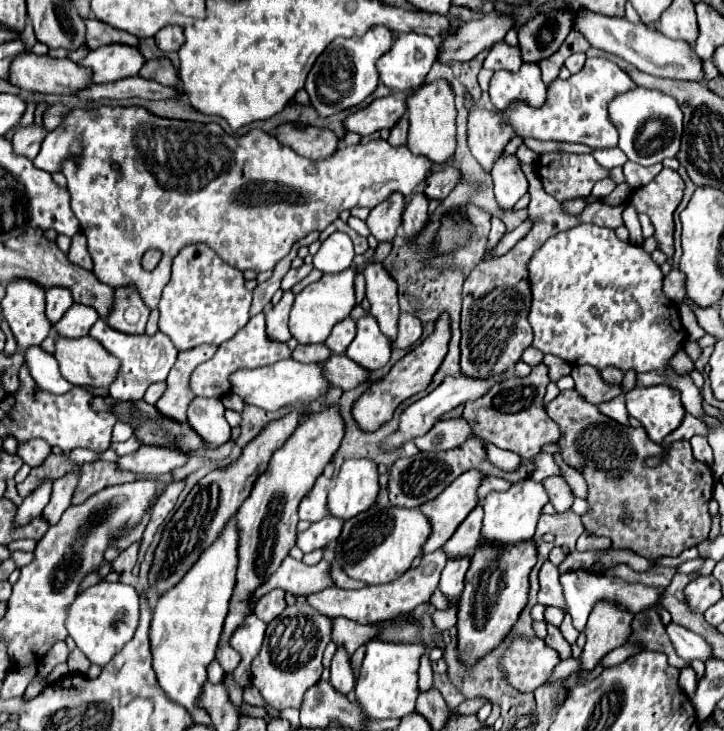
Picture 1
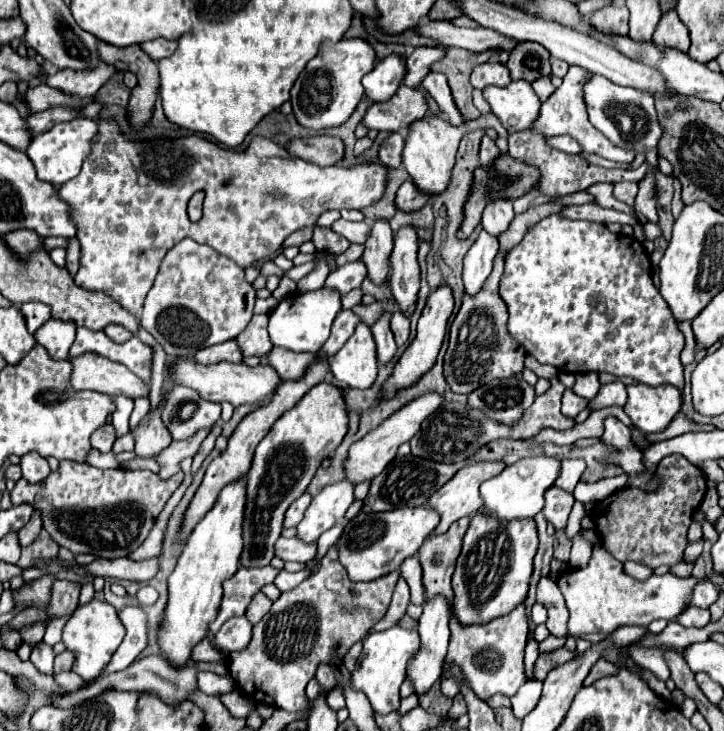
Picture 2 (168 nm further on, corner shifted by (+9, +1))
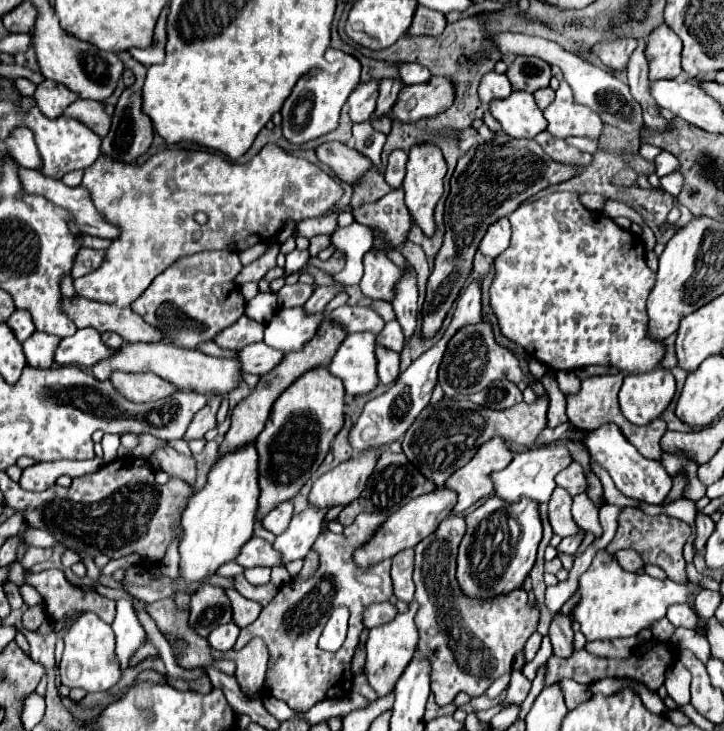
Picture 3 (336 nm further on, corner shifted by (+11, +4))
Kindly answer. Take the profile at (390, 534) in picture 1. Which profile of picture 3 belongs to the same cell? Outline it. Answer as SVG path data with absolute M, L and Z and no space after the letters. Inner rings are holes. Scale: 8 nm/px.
M439 487L427 495L411 499L407 505L403 505L395 513L391 513L387 517L387 521L377 527L377 533L373 533L373 537L369 537L369 541L363 547L357 547L353 551L353 561L357 565L361 565L363 569L367 569L367 567L381 563L383 559L395 557L399 551L403 551L407 547L415 547L421 539L425 539L439 527L439 523L451 513L455 501L457 501L457 495L445 487Z

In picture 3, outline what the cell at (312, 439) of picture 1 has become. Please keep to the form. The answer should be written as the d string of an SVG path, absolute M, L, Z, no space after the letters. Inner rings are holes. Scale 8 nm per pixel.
M317 367L301 375L281 397L275 401L263 433L257 437L255 447L259 453L259 509L257 523L283 501L293 499L309 477L323 463L331 441L343 429L345 421L345 389L337 377L325 367Z

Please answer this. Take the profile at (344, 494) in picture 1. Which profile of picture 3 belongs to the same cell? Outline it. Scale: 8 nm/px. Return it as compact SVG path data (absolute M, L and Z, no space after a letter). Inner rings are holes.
M303 509L297 513L287 527L285 533L281 533L273 547L283 553L283 561L293 561L293 559L303 559L309 549L313 547L313 541L319 537L323 529L323 519L329 509Z

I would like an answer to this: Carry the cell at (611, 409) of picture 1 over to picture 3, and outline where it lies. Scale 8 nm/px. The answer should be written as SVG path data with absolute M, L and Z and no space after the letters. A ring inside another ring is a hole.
M613 423L601 425L601 429L587 433L585 445L587 445L591 457L595 459L595 463L611 475L613 483L625 497L645 501L651 505L663 503L663 499L667 497L667 493L673 485L669 473L663 469L663 465L659 461L649 461L647 457L641 457L641 453L637 453L637 449L633 449L633 445L629 445L629 441L625 441L625 435L621 433L621 429L617 429L617 425L613 425Z

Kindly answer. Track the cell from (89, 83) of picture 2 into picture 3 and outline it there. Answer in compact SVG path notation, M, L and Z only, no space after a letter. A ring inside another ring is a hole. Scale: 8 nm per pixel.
M49 79L39 83L37 91L35 91L37 107L47 117L59 117L61 111L75 99L77 99L77 93L69 93L69 89L65 89L65 85L57 85L55 81L49 81Z

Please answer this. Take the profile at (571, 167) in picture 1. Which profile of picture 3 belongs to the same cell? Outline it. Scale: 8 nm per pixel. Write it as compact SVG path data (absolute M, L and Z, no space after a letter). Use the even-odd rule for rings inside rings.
M541 131L535 141L543 147L543 151L557 163L563 163L563 165L571 165L571 167L587 167L591 163L591 153L581 153L577 151L575 147L569 147L565 145L563 139L557 139L553 137L549 131Z

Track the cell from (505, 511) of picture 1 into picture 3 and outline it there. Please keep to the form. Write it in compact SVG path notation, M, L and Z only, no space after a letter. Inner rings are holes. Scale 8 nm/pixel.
M561 445L517 453L513 457L513 461L505 469L491 473L491 481L495 485L495 495L501 497L503 501L509 501L509 503L521 501L521 497L529 497L529 499L533 499L537 503L547 503L553 489L555 489L555 481L553 481L555 475L561 469L565 469L571 461L573 459L571 459L569 451L565 447L561 447Z

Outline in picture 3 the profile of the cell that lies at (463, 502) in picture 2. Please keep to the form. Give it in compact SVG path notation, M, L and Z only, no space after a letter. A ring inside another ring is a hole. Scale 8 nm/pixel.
M495 437L481 445L475 457L461 469L457 469L445 483L447 489L457 493L457 505L453 507L453 515L461 515L479 499L489 497L493 493L493 483L489 479L491 471L505 469L513 459L509 445Z

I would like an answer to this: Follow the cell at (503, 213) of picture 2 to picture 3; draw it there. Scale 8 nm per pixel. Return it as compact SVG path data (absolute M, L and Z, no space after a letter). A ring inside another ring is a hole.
M501 217L497 223L489 225L485 237L479 243L479 251L487 257L487 259L495 259L497 255L501 255L511 239L511 225L507 217Z

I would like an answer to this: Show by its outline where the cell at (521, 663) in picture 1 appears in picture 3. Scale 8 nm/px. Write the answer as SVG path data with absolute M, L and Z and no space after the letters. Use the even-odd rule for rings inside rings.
M449 515L441 521L435 533L425 537L419 545L415 545L415 601L419 605L415 623L419 629L419 649L423 653L431 651L431 691L435 693L435 701L439 705L447 705L455 699L457 693L465 691L471 697L483 695L483 691L501 675L511 671L513 657L521 651L537 627L539 611L537 607L529 609L527 591L517 589L511 595L495 597L493 601L471 601L465 597L455 579L455 561L457 561L457 545L465 533L465 519L461 515Z

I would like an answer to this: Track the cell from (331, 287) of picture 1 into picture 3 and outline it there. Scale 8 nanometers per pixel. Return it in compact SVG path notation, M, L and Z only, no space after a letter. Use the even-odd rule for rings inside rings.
M283 307L265 325L263 341L283 353L303 349L305 343L315 337L323 319L323 313L305 313L303 307Z

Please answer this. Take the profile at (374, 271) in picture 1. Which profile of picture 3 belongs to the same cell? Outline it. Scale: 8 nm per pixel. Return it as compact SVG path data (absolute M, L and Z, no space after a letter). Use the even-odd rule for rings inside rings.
M377 345L375 349L377 355L377 373L381 383L393 383L399 377L399 355L393 353L391 349L385 349L383 345Z

